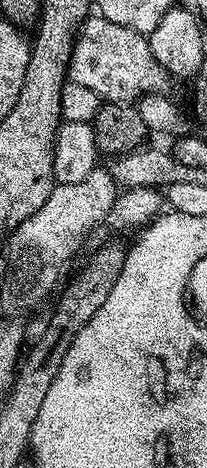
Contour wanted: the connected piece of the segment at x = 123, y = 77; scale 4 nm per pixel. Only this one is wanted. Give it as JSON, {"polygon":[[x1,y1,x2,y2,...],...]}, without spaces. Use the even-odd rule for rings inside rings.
{"polygon":[[89,16,80,23,80,29,76,31,76,40,72,44,72,54,68,58,67,77,71,85,90,88,90,92,94,92,105,103,121,104,132,104,143,98,145,94,163,91,166,81,164,70,154,60,145,35,122,28,120,24,114,24,99,16]]}

